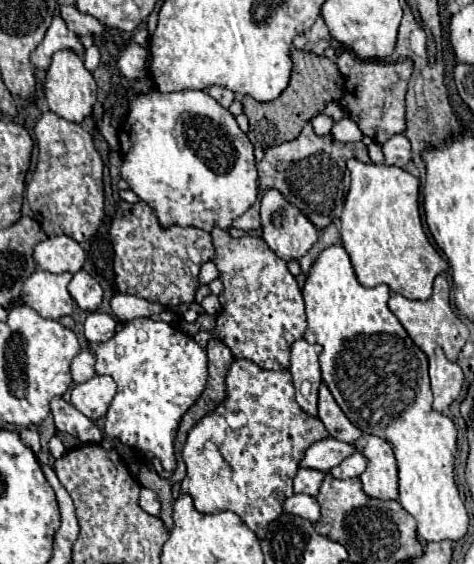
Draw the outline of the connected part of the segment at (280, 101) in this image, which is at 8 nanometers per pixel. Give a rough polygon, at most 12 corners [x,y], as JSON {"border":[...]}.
{"border":[[291,51],[293,75],[269,103],[243,97],[247,137],[269,149],[343,95],[335,61]]}

